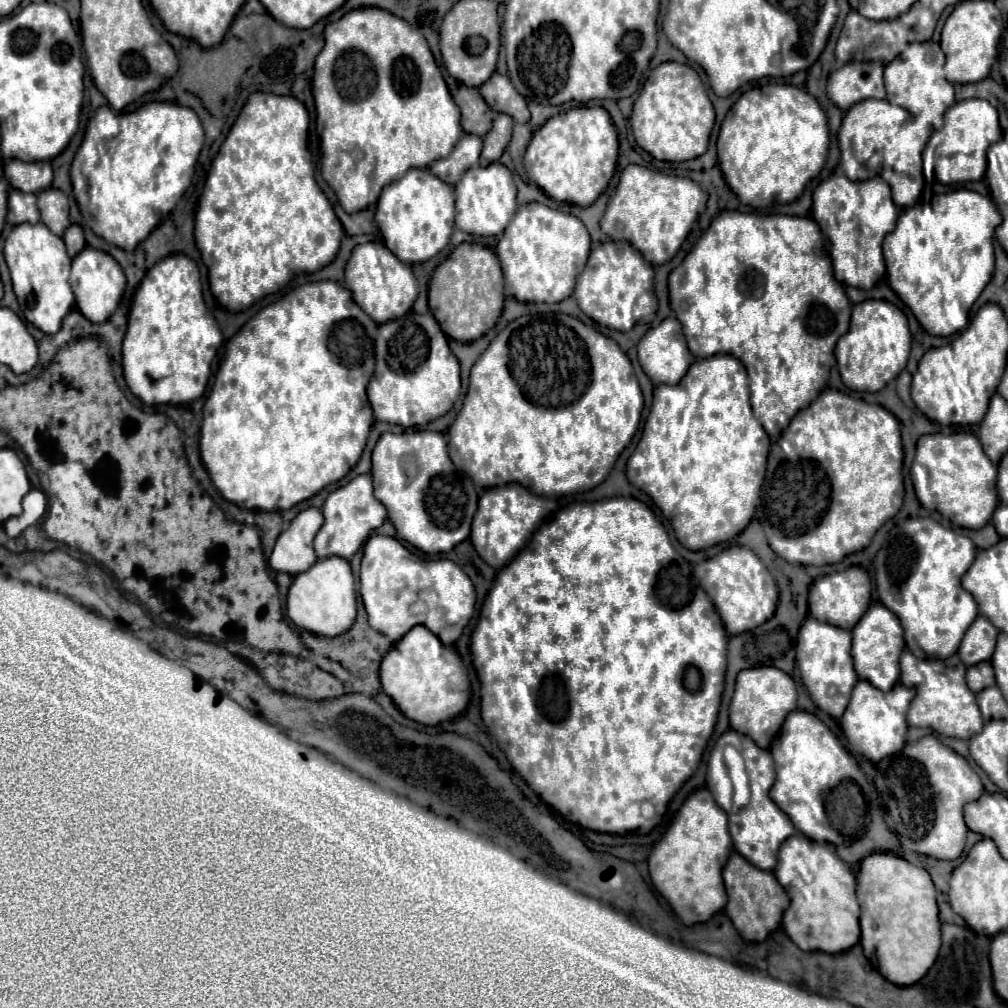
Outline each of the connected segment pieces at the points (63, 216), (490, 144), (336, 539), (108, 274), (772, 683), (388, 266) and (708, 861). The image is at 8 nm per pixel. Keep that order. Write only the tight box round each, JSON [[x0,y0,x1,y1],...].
[[38,188,70,236],[480,114,514,164],[314,474,386,560],[70,246,126,322],[730,666,796,748],[344,242,418,324],[648,788,732,926]]

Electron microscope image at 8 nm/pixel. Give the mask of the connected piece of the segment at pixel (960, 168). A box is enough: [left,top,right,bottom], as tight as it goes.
[922,98,1002,203]

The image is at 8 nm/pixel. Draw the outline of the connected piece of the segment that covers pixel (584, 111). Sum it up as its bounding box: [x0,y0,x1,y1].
[524,105,618,206]

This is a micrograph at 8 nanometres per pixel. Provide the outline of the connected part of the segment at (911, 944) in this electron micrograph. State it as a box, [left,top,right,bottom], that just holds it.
[858,852,940,984]

